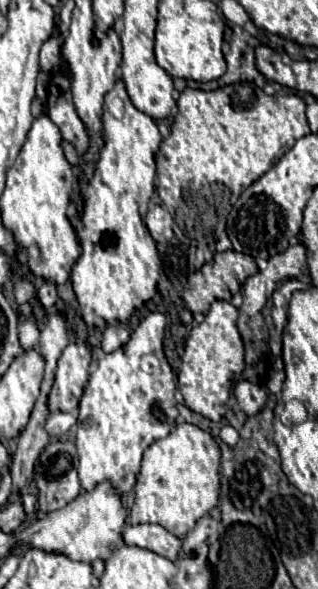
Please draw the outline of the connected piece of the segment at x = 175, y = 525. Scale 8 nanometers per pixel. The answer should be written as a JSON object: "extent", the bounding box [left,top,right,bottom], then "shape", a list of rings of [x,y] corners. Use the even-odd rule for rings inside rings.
{"extent":[131,424,219,538],"shape":[[[179,424],[167,438],[153,442],[145,450],[137,474],[131,522],[161,524],[171,534],[183,538],[219,502],[219,458],[219,444],[195,424]]]}

